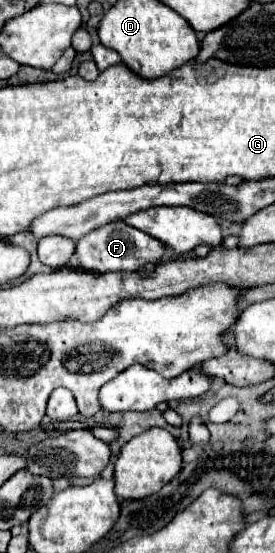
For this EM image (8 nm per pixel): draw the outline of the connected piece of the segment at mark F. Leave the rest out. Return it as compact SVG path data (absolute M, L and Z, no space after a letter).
M112 222L104 224L90 234L82 236L76 242L76 260L78 268L84 272L94 272L94 274L106 274L106 272L136 272L142 264L146 262L156 262L164 252L164 244L160 244L156 238L144 234L138 228L132 228L126 222Z

